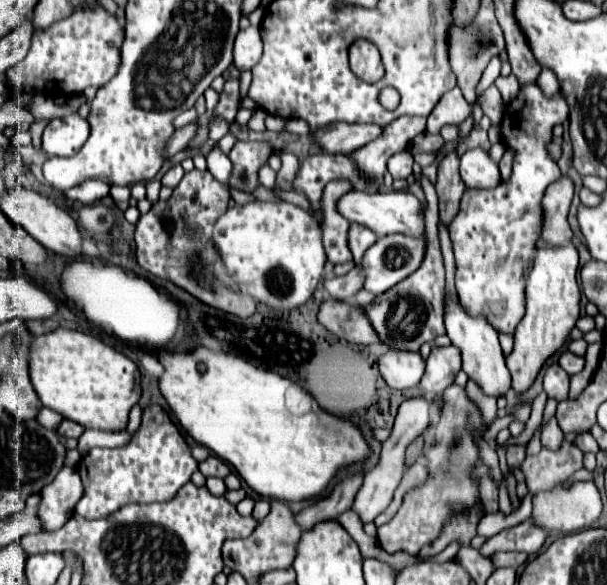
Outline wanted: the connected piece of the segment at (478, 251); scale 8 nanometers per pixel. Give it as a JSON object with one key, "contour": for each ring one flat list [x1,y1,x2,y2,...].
{"contour":[[527,85,519,91,517,99,513,99,505,111,503,125,501,125,501,139,507,147,515,149,515,163,509,181,501,183,497,189,483,189,483,191,465,191,461,199,461,211,449,225,449,235,453,241,455,263,457,263,457,293,463,309,471,313,471,317,487,317,497,333,513,335,515,327,523,319,525,313,525,285,527,275,531,271,535,253,537,253,537,239,541,239,543,229,543,193,545,189,561,177,557,163,547,153,547,143,551,141,553,125,563,123,569,117,569,107,561,93,547,99,539,85]]}

